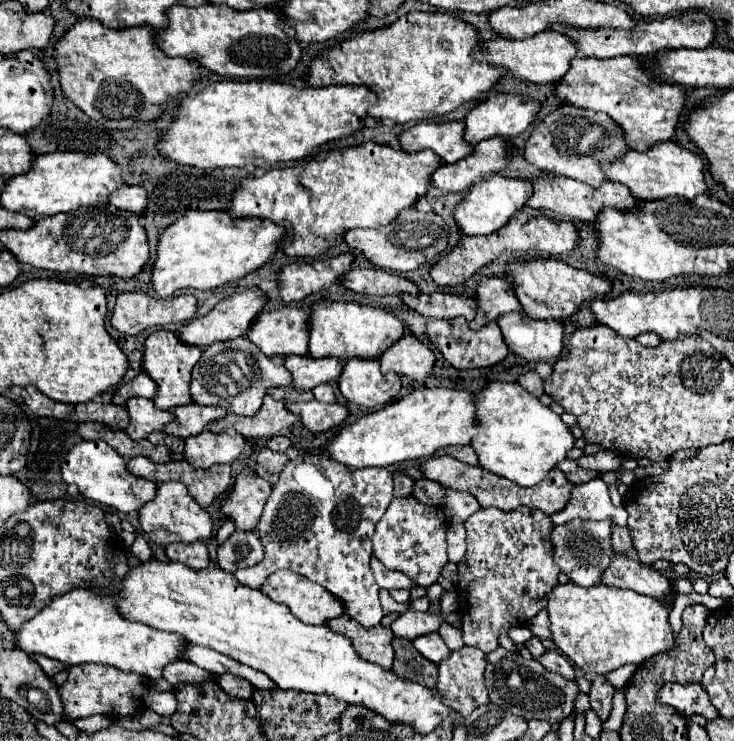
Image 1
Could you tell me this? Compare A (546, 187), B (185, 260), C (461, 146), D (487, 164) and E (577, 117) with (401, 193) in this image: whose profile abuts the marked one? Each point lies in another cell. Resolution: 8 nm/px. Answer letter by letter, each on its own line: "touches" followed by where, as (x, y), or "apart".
A: apart
B: touches (261, 218)
C: touches (419, 151)
D: touches (431, 173)
E: apart

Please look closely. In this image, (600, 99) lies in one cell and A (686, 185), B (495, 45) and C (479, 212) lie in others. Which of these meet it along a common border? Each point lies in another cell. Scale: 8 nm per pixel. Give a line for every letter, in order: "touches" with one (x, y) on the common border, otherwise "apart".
A: touches (651, 147)
B: touches (566, 70)
C: apart

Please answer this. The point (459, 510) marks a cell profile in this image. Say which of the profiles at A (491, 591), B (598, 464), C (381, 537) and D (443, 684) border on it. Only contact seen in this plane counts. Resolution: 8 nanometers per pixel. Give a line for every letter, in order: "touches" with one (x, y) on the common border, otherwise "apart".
A: touches (471, 515)
B: apart
C: touches (444, 515)
D: apart

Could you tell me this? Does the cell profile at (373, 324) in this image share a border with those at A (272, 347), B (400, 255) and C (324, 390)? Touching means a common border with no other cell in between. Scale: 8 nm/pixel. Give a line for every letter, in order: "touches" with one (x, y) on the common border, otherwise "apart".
A: touches (308, 330)
B: apart
C: apart

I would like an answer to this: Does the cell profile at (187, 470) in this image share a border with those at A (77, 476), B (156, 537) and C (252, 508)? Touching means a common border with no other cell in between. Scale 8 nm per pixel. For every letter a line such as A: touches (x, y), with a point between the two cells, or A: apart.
A: touches (137, 475)
B: touches (186, 490)
C: touches (228, 490)

